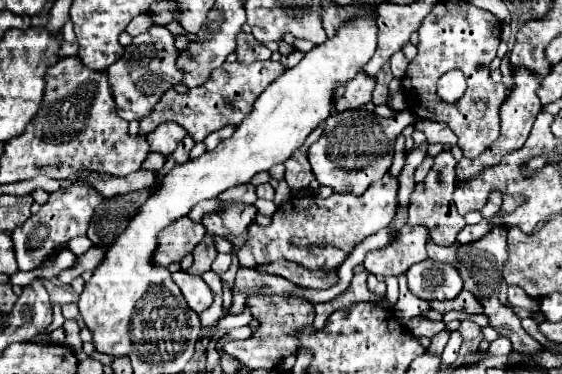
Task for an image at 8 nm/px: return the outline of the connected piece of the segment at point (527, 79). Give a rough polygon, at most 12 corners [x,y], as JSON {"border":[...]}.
{"border":[[515,70],[501,134],[479,158],[461,158],[457,184],[519,150],[541,112],[541,78]]}

